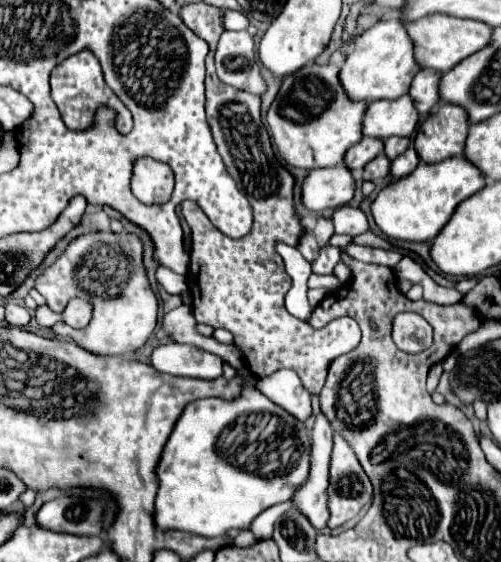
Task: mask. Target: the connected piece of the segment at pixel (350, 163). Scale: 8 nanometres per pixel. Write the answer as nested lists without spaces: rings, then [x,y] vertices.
[[[362,138],[358,144],[354,144],[344,158],[344,164],[348,170],[362,170],[372,158],[376,158],[384,150],[384,144],[374,138]]]

